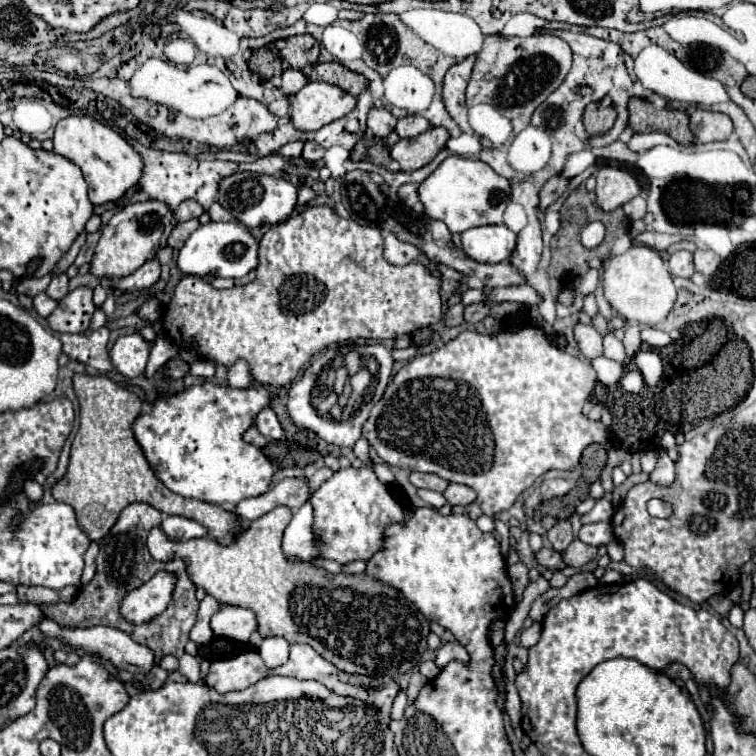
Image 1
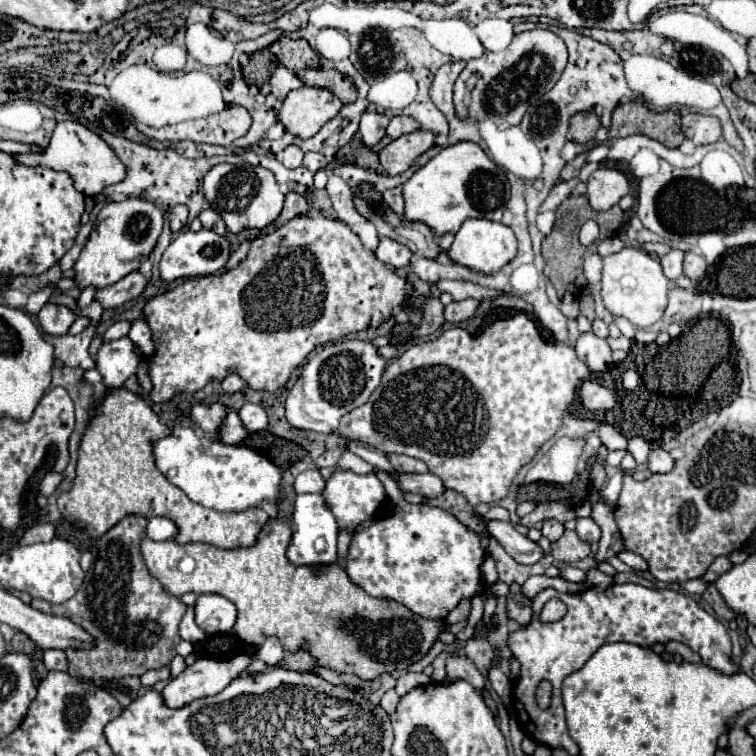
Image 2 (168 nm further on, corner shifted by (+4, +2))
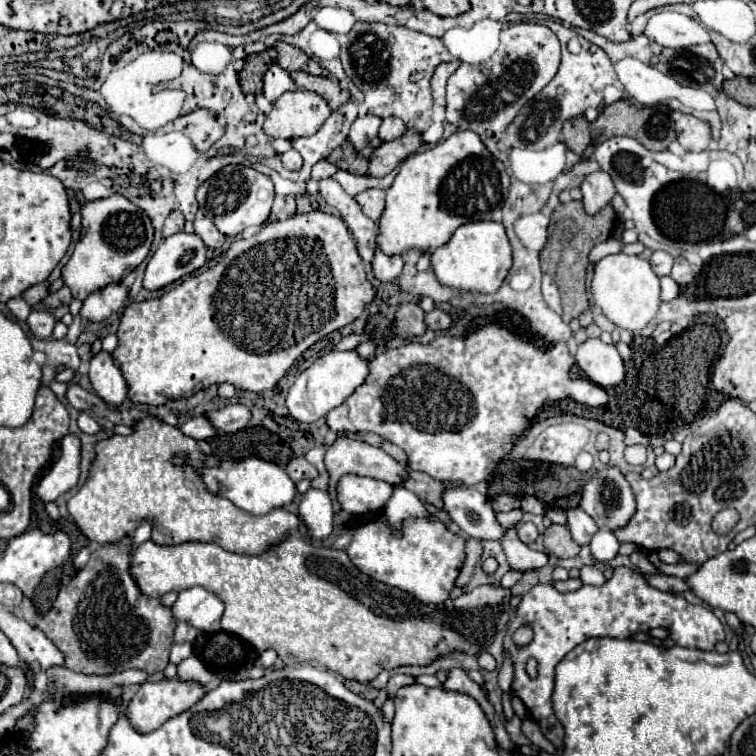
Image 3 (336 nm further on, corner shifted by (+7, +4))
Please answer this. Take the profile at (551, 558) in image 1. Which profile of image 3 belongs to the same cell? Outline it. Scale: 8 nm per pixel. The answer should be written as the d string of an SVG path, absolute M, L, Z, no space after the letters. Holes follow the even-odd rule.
M448 487L444 493L444 507L450 519L474 539L500 541L506 529L496 521L496 513L482 493L474 487Z

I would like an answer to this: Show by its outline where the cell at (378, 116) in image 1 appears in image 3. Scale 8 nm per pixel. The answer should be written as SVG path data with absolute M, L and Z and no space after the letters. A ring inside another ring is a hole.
M376 115L358 117L358 119L352 123L348 141L354 145L356 151L364 149L374 137L378 137L378 127L380 127L380 123L382 123L382 119L376 117Z

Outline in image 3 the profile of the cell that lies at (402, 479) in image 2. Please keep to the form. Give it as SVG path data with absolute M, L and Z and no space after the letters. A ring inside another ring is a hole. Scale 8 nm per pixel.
M340 437L336 443L328 445L326 447L326 457L324 457L324 465L330 473L330 497L334 501L334 511L338 513L340 511L340 505L336 501L336 483L342 475L348 475L348 473L356 473L356 475L366 475L366 477L372 477L372 479L380 479L380 481L386 481L390 485L402 485L406 479L408 479L408 473L406 473L406 467L398 461L394 461L388 453L384 453L382 449L378 447L372 447L368 443L364 443L362 439L348 439L348 437Z

